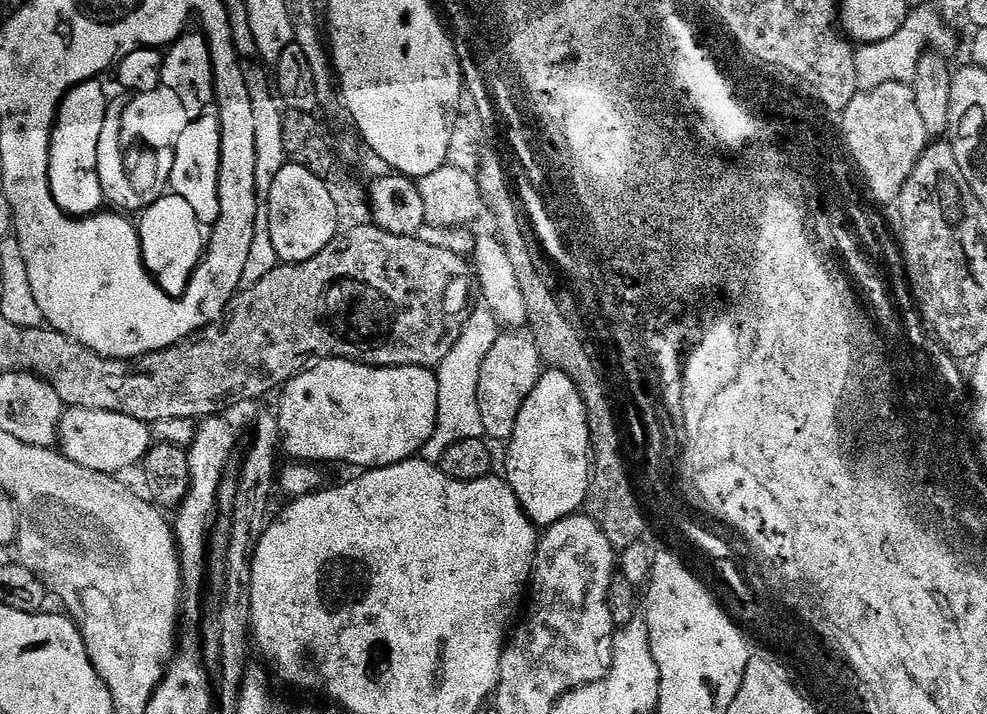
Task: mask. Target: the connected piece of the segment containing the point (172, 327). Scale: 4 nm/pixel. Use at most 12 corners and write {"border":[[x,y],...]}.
{"border":[[68,214],[22,256],[47,327],[112,360],[196,324],[139,223]]}

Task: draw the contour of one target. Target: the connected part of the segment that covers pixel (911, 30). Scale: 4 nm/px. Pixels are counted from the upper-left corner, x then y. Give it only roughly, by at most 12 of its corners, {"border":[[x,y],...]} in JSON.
{"border":[[930,4],[915,5],[897,34],[857,49],[861,91],[913,83],[928,49],[952,34]]}

